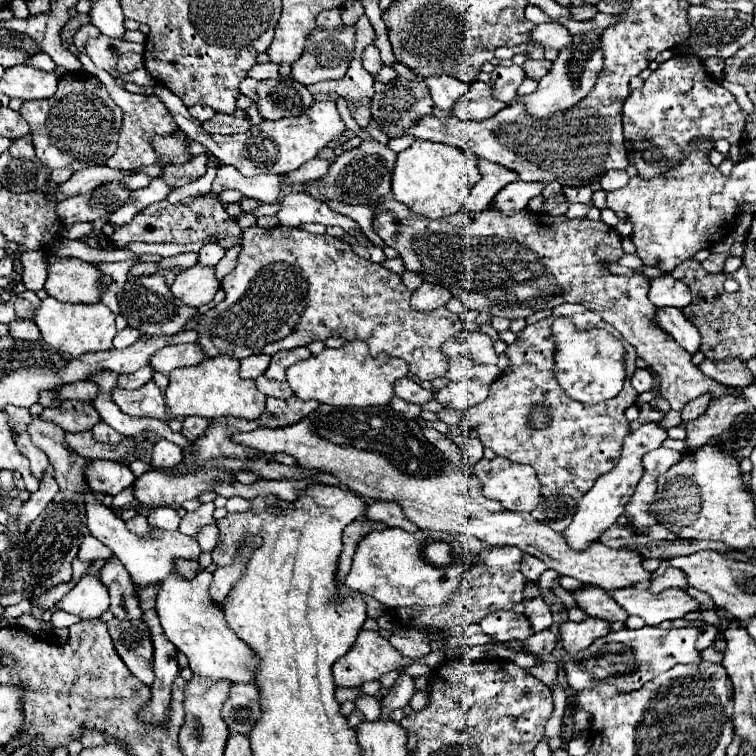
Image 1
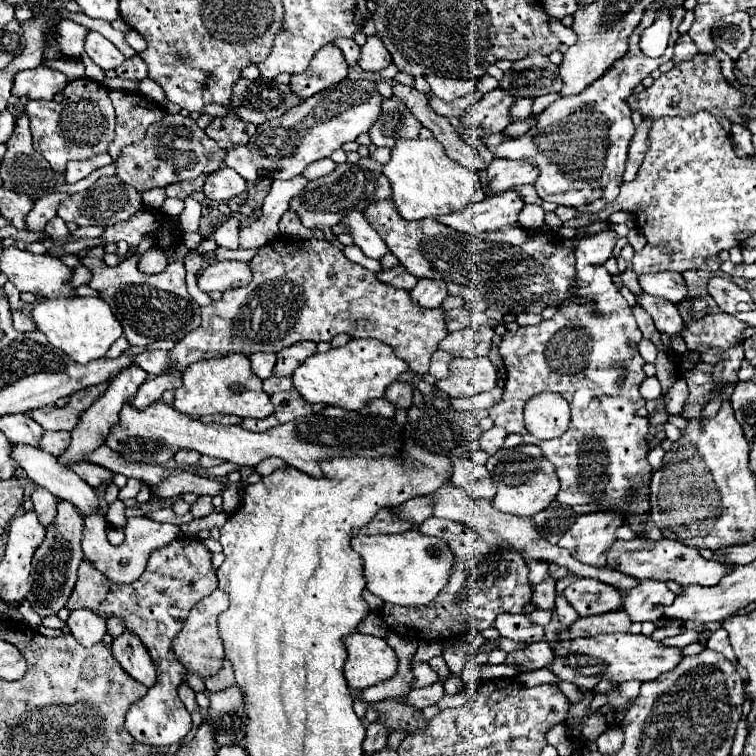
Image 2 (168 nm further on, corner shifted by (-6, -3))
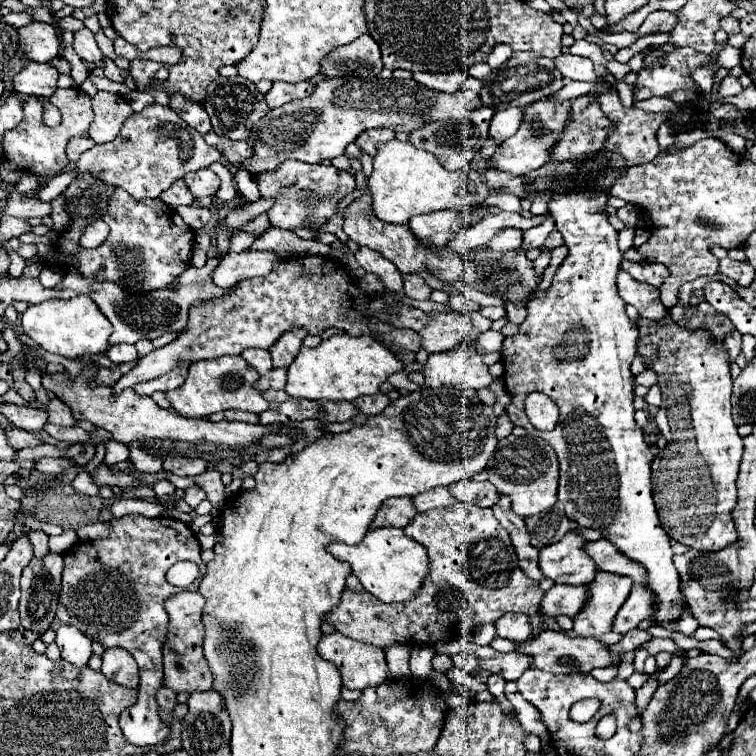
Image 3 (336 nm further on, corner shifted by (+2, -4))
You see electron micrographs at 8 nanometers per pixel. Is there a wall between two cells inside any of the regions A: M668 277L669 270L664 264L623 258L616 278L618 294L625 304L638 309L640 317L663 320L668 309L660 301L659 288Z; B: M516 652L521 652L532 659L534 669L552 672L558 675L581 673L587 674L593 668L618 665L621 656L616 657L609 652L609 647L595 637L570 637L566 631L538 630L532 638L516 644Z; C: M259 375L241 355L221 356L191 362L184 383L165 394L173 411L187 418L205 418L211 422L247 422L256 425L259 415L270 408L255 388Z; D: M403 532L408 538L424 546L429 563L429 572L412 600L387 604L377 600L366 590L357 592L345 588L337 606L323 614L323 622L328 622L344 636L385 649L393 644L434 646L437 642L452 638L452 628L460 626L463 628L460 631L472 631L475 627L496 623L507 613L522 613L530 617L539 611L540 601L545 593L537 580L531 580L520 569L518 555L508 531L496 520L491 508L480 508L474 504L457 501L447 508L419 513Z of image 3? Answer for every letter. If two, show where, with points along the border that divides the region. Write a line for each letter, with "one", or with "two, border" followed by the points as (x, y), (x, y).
A: two, border (620, 270), (622, 269), (635, 279), (650, 283), (658, 289)
B: one
C: two, border (259, 414), (242, 409), (225, 409), (211, 413), (207, 418)
D: one

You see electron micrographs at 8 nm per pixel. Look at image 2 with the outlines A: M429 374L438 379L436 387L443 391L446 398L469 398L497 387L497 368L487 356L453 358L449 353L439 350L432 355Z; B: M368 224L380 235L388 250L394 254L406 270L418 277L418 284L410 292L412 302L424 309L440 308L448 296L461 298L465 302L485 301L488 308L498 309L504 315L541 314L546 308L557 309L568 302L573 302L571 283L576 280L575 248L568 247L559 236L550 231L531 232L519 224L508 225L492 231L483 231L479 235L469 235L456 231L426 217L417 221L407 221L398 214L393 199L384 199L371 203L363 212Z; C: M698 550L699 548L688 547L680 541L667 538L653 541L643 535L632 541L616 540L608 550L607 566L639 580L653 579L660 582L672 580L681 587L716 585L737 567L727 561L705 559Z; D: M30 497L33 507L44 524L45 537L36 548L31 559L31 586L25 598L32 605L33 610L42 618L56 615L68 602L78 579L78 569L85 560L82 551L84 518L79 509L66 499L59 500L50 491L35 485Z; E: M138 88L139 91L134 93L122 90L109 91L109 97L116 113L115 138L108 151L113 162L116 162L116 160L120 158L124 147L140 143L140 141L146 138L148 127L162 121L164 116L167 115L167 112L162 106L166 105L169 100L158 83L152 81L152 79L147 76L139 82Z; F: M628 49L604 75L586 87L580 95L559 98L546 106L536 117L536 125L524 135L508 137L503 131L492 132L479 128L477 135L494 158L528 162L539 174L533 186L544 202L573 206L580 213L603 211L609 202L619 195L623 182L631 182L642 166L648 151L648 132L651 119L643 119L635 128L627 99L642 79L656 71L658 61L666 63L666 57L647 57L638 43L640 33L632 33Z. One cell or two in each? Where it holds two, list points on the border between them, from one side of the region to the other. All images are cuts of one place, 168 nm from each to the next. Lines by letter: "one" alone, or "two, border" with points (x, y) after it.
A: two, border (453, 358), (450, 361), (451, 374), (438, 380)
B: two, border (418, 279), (433, 278), (440, 280), (449, 295)
C: one
D: two, border (59, 500), (56, 504), (55, 516), (46, 527)
E: two, border (138, 91), (151, 98), (161, 107)
F: two, border (635, 128), (628, 144), (622, 176), (623, 181)

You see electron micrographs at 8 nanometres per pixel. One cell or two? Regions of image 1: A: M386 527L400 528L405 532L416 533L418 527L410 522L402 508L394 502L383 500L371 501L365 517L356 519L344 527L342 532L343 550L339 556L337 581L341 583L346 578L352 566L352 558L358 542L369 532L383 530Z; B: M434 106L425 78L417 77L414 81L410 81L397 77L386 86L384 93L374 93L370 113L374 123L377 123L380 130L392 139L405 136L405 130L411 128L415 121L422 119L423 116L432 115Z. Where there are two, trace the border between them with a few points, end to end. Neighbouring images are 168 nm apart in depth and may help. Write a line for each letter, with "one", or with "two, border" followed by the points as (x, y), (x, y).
A: two, border (364, 518), (382, 521), (387, 526)
B: one

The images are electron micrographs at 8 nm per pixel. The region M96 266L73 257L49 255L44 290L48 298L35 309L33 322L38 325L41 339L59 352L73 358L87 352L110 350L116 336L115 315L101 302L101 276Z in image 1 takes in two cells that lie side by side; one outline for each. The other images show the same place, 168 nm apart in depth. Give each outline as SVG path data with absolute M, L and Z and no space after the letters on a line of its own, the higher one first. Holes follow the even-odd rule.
M49 255L44 290L49 297L65 303L101 302L101 276L96 266L73 257Z
M48 297L40 301L35 309L33 322L38 325L41 339L59 352L66 352L73 358L82 357L87 352L110 350L116 336L115 315L103 302L94 304L65 303Z

